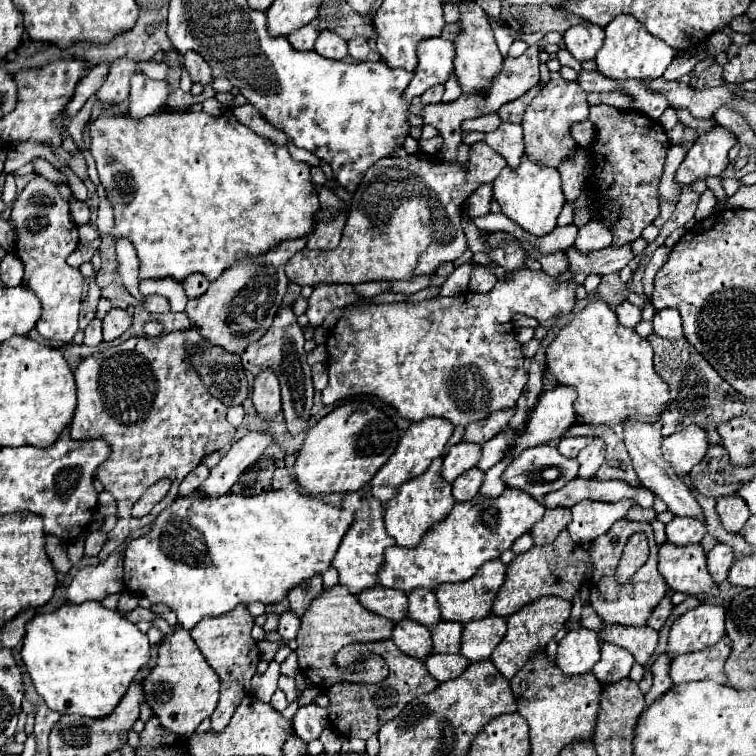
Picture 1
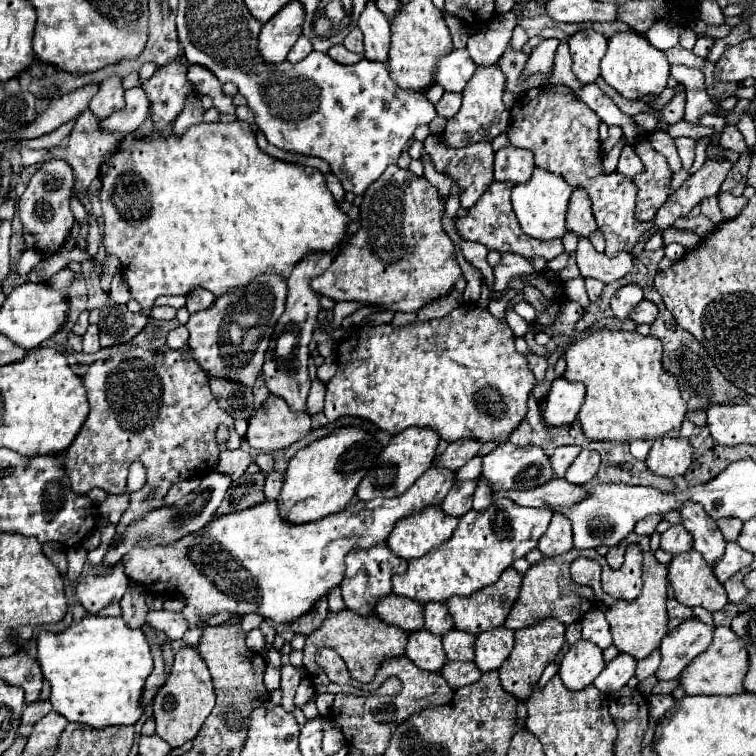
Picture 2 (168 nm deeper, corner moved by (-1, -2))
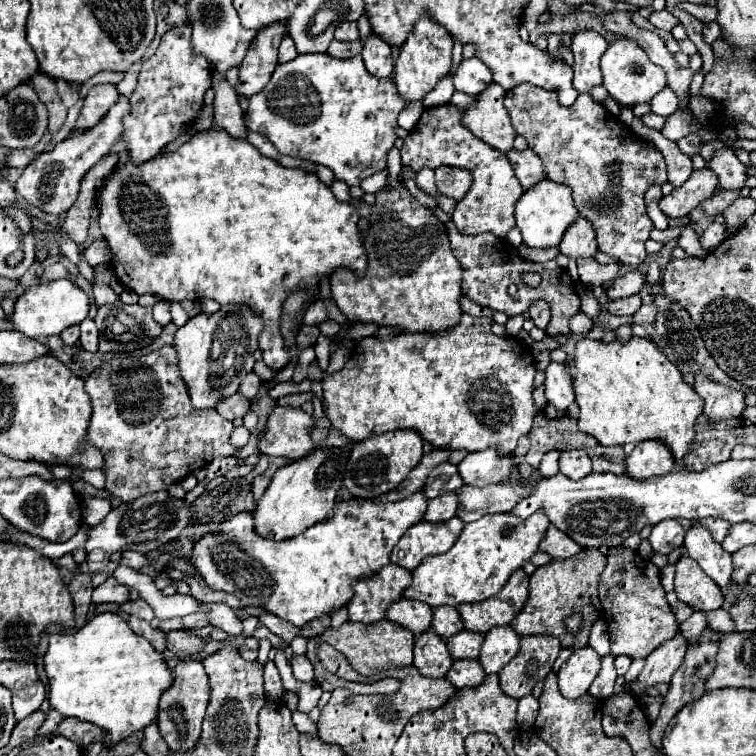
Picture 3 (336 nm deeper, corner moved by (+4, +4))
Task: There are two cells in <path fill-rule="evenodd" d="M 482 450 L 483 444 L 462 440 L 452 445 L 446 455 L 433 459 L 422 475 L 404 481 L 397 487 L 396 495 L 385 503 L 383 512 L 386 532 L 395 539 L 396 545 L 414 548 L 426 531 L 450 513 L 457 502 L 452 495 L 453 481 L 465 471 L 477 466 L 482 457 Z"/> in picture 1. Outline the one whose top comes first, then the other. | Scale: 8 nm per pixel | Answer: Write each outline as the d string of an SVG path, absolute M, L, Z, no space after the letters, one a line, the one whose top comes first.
M460 441L450 447L448 453L443 455L442 477L453 483L456 477L477 466L482 457L483 444L473 441Z
M433 459L426 471L412 480L404 481L397 487L396 495L385 503L383 519L386 532L395 539L395 544L402 548L414 548L420 543L422 535L429 531L437 521L446 517L456 504L452 495L452 484L442 477L444 459Z

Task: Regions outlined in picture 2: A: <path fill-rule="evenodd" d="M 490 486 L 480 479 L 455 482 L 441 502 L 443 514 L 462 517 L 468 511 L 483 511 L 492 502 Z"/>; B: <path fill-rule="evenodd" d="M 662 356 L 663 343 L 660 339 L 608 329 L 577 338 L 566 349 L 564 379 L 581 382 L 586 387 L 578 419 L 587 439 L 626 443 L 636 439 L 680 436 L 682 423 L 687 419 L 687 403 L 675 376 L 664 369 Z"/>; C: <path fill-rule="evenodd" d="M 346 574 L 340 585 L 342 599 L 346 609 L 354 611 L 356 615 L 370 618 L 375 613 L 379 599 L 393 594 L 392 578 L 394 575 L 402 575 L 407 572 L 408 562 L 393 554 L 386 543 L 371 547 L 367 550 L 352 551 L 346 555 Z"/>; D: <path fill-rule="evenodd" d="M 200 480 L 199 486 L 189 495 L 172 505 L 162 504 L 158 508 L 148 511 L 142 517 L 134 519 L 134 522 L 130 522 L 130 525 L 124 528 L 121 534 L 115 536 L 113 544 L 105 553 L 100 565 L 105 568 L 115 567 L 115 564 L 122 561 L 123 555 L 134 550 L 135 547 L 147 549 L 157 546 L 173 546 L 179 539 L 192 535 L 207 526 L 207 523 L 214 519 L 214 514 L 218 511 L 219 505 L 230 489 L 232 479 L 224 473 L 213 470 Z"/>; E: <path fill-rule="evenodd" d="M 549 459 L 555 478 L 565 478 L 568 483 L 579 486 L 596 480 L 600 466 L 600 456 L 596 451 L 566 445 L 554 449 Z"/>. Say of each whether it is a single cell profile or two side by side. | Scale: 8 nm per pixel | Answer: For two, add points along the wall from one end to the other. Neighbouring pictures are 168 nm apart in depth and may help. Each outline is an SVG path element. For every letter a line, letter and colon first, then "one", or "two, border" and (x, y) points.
A: two, border (479, 479), (473, 493), (472, 509)
B: one
C: one
D: one
E: two, border (581, 447), (567, 467), (564, 477)

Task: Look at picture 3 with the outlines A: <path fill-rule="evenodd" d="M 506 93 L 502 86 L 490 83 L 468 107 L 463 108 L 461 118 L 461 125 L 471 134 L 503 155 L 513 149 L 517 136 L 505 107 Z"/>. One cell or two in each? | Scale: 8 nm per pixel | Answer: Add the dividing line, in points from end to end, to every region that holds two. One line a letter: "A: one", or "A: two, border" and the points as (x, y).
A: one

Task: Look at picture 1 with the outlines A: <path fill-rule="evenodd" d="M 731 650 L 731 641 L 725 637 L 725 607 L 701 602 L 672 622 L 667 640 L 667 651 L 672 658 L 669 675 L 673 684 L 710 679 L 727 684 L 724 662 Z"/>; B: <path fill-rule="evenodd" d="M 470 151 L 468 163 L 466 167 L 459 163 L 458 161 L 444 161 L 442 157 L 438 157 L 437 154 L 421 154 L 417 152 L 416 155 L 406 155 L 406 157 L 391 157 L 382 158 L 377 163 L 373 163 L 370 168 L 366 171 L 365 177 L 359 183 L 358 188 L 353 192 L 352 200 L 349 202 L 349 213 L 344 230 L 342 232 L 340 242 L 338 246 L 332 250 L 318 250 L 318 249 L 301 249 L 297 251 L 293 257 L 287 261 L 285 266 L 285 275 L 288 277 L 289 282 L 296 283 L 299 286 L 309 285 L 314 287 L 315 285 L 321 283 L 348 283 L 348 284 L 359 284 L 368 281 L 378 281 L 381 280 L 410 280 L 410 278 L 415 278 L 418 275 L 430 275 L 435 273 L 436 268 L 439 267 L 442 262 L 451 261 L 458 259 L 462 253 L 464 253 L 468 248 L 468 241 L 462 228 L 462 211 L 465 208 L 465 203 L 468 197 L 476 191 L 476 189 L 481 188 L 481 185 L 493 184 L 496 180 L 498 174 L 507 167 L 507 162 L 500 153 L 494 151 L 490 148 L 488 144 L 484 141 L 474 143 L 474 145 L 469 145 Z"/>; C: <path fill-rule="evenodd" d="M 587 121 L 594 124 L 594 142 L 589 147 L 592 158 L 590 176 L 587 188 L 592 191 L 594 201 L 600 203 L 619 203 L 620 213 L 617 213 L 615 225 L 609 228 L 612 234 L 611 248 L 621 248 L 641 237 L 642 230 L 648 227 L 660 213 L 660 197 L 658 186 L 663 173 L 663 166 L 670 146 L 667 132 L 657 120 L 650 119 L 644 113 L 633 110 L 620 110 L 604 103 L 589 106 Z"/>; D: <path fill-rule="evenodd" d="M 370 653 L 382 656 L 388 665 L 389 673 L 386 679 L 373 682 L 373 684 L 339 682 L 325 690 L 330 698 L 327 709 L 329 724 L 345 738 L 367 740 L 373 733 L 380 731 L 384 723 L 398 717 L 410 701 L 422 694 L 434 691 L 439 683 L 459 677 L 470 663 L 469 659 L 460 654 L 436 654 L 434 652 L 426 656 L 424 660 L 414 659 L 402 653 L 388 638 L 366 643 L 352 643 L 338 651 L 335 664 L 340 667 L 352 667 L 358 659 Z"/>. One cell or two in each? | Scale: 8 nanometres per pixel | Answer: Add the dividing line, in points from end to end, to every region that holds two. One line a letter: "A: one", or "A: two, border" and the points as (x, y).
A: two, border (724, 636), (709, 646), (680, 653), (672, 658)
B: one
C: one
D: two, border (423, 660), (425, 669), (439, 682)

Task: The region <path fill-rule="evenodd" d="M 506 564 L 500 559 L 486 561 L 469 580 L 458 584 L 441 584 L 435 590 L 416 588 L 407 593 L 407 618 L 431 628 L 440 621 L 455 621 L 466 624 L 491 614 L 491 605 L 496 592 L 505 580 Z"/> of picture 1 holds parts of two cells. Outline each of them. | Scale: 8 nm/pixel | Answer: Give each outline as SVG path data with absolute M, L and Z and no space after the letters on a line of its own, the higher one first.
M499 558L486 561L469 580L458 584L441 584L439 588L436 588L434 593L436 594L442 619L466 624L468 621L475 621L490 615L496 592L505 580L506 566Z
M416 588L407 593L407 618L428 628L443 621L434 590Z

